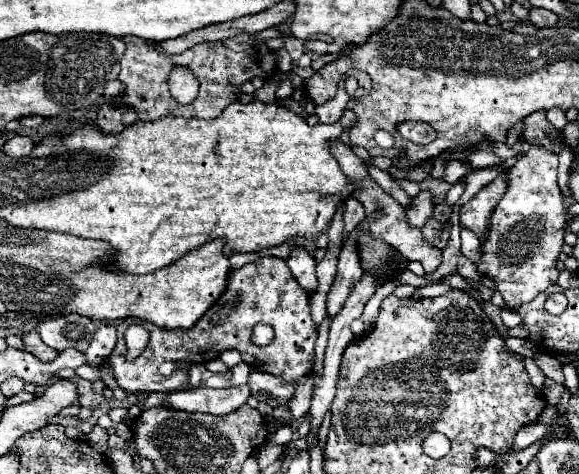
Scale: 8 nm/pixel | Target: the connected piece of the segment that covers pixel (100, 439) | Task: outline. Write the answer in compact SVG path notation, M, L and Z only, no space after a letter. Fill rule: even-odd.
M99 425L93 427L93 431L87 435L87 441L91 443L91 447L95 447L99 453L105 453L107 451L107 431Z

